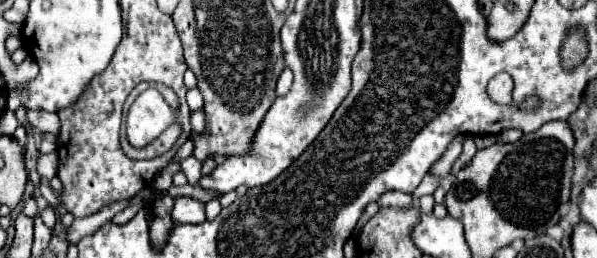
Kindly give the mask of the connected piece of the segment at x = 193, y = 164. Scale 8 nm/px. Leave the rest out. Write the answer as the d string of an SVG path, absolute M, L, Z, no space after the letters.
M193 157L183 159L181 161L181 169L183 169L183 173L185 173L185 177L187 177L187 181L191 185L199 185L199 179L201 179L201 163L197 159L193 159Z

